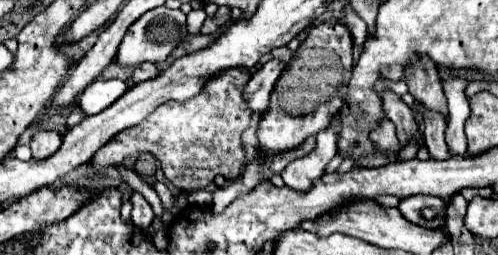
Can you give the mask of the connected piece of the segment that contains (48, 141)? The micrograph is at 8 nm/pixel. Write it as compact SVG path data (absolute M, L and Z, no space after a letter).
M38 130L32 136L30 148L32 148L32 156L34 158L46 158L50 154L54 154L60 148L62 142L62 134L54 132L54 130Z

